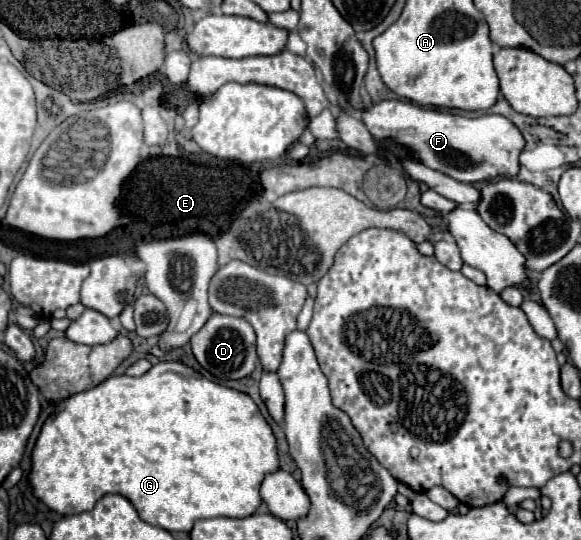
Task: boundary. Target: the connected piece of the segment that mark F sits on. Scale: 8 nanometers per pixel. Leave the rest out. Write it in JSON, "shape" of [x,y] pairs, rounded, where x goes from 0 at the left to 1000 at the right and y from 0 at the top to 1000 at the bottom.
{"shape":[[[659,185],[635,189],[621,222],[642,256],[676,256],[680,263],[707,274],[707,281],[738,311],[762,319],[790,337],[831,337],[852,326],[886,330],[893,319],[893,285],[900,278],[900,252],[880,222],[866,215],[800,219],[787,211],[762,211],[731,204],[707,189]]]}

